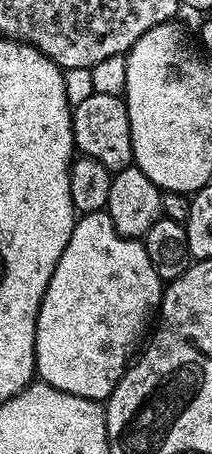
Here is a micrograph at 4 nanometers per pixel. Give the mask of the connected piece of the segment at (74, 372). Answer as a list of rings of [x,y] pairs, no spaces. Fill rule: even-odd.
[[[107,213],[82,214],[73,224],[71,241],[67,241],[67,249],[63,249],[63,257],[59,257],[59,265],[55,265],[55,273],[51,273],[51,281],[47,285],[47,293],[43,297],[41,308],[39,309],[37,332],[35,333],[36,378],[40,382],[51,385],[63,393],[75,393],[75,397],[87,397],[88,399],[96,399],[98,401],[108,400],[109,395],[115,389],[115,385],[125,375],[125,368],[130,366],[135,352],[142,346],[146,336],[150,334],[151,324],[155,319],[155,312],[161,306],[162,294],[163,280],[155,273],[155,265],[151,265],[151,257],[147,257],[147,249],[144,242],[122,237],[113,228],[113,222]]]

